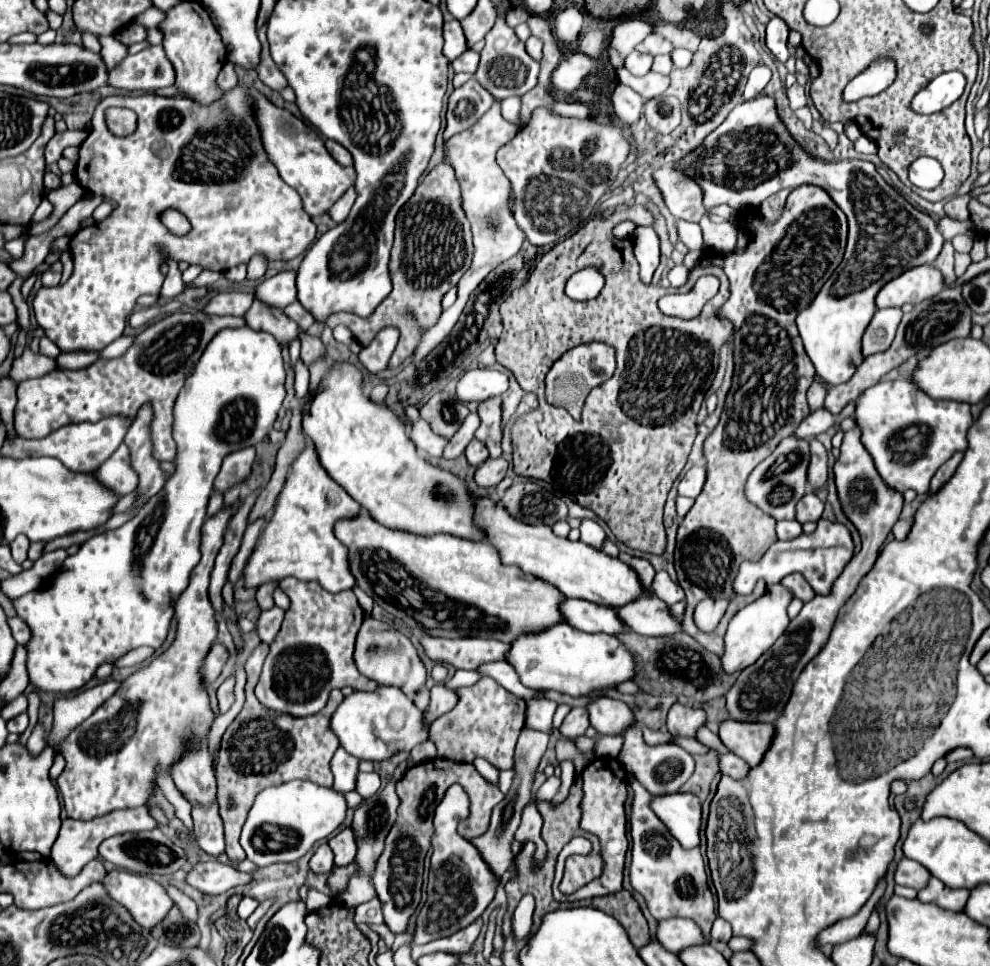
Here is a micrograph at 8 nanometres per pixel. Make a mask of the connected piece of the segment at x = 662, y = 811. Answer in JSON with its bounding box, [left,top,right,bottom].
[652,794,702,850]

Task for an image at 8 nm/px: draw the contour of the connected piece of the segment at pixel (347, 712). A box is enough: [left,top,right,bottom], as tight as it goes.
[332,686,426,760]

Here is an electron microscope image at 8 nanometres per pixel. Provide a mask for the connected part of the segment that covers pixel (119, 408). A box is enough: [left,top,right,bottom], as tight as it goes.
[14,312,246,460]

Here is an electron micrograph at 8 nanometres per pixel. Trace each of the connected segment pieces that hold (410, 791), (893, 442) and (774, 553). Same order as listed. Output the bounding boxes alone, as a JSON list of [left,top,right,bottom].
[[372,760,504,932],[854,380,972,494],[734,520,852,594]]

